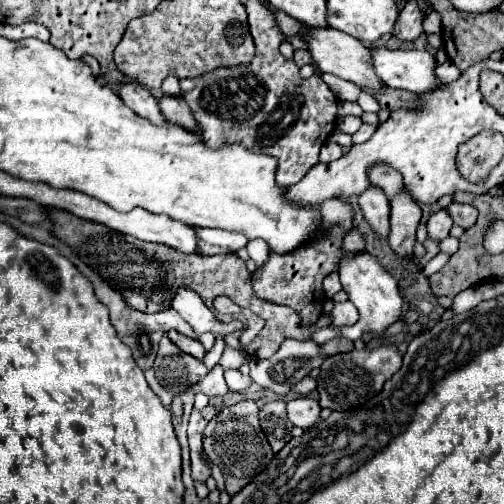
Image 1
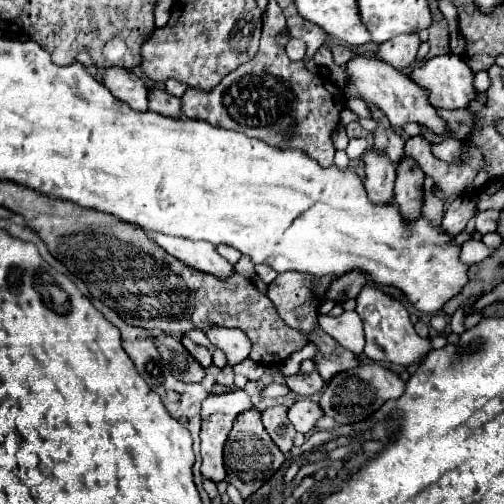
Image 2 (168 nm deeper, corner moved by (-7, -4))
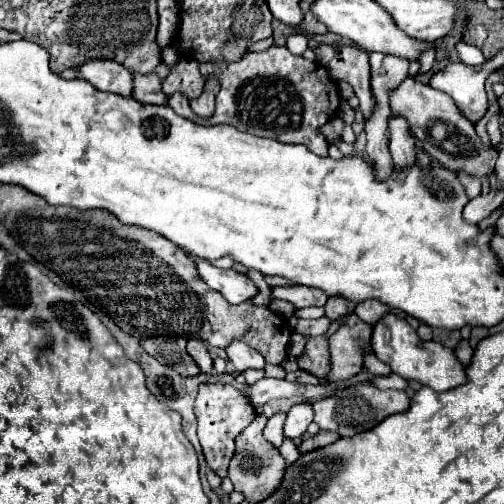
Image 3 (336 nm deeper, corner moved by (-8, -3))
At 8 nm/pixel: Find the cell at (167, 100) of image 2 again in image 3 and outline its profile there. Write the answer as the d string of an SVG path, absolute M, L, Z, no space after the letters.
M132 74L134 90L132 96L142 104L166 104L166 96L162 92L162 80L152 74Z

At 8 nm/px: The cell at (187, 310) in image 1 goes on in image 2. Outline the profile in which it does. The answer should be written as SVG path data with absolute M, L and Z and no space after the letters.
M211 325L203 331L205 331L207 339L225 353L229 365L235 365L235 363L243 361L245 357L249 357L251 343L249 343L249 337L241 329L227 329L227 327Z

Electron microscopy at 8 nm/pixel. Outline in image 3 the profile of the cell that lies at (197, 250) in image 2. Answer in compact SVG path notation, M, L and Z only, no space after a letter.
M196 258L196 266L198 266L198 272L204 278L204 282L212 290L220 292L230 304L242 304L246 300L252 300L258 294L256 284L246 274L238 274L232 268L220 270L200 258Z

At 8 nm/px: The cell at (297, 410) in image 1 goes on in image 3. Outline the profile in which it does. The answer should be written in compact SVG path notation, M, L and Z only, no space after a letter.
M296 404L290 408L284 420L284 436L290 440L298 440L304 436L308 424L312 422L312 404Z

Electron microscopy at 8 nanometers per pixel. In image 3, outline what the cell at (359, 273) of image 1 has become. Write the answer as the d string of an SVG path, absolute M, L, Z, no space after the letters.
M388 314L378 324L374 324L372 348L374 348L376 356L392 368L392 372L396 372L404 380L416 380L422 386L430 386L436 392L452 390L456 386L466 384L466 380L468 380L464 366L456 358L454 350L450 350L438 342L420 340L416 330L408 322L394 316L394 314Z

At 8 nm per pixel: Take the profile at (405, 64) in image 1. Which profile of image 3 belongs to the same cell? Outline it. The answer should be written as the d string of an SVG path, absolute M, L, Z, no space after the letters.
M458 62L434 74L430 80L430 86L440 92L446 92L456 102L460 112L470 122L476 124L488 110L484 82L492 72L494 72L492 62L486 62L482 66L466 66Z

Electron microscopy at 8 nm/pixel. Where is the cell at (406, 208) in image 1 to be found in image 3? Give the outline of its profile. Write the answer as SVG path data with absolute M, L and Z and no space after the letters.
M392 116L388 122L388 150L398 170L414 164L414 144L416 140L410 134L408 122L402 116Z

